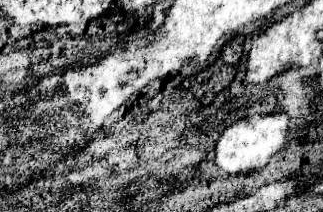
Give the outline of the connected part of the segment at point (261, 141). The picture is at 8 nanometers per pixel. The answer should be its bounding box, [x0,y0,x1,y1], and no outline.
[215,113,287,175]

